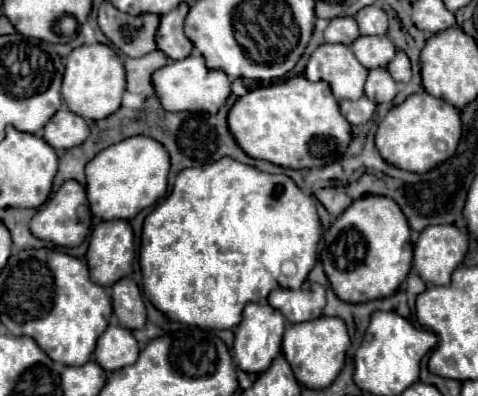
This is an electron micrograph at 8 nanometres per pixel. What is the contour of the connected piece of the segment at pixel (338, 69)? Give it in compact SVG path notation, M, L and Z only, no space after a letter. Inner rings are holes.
M322 44L312 52L304 76L310 82L328 82L334 98L340 102L364 96L364 82L368 70L356 60L350 46Z

